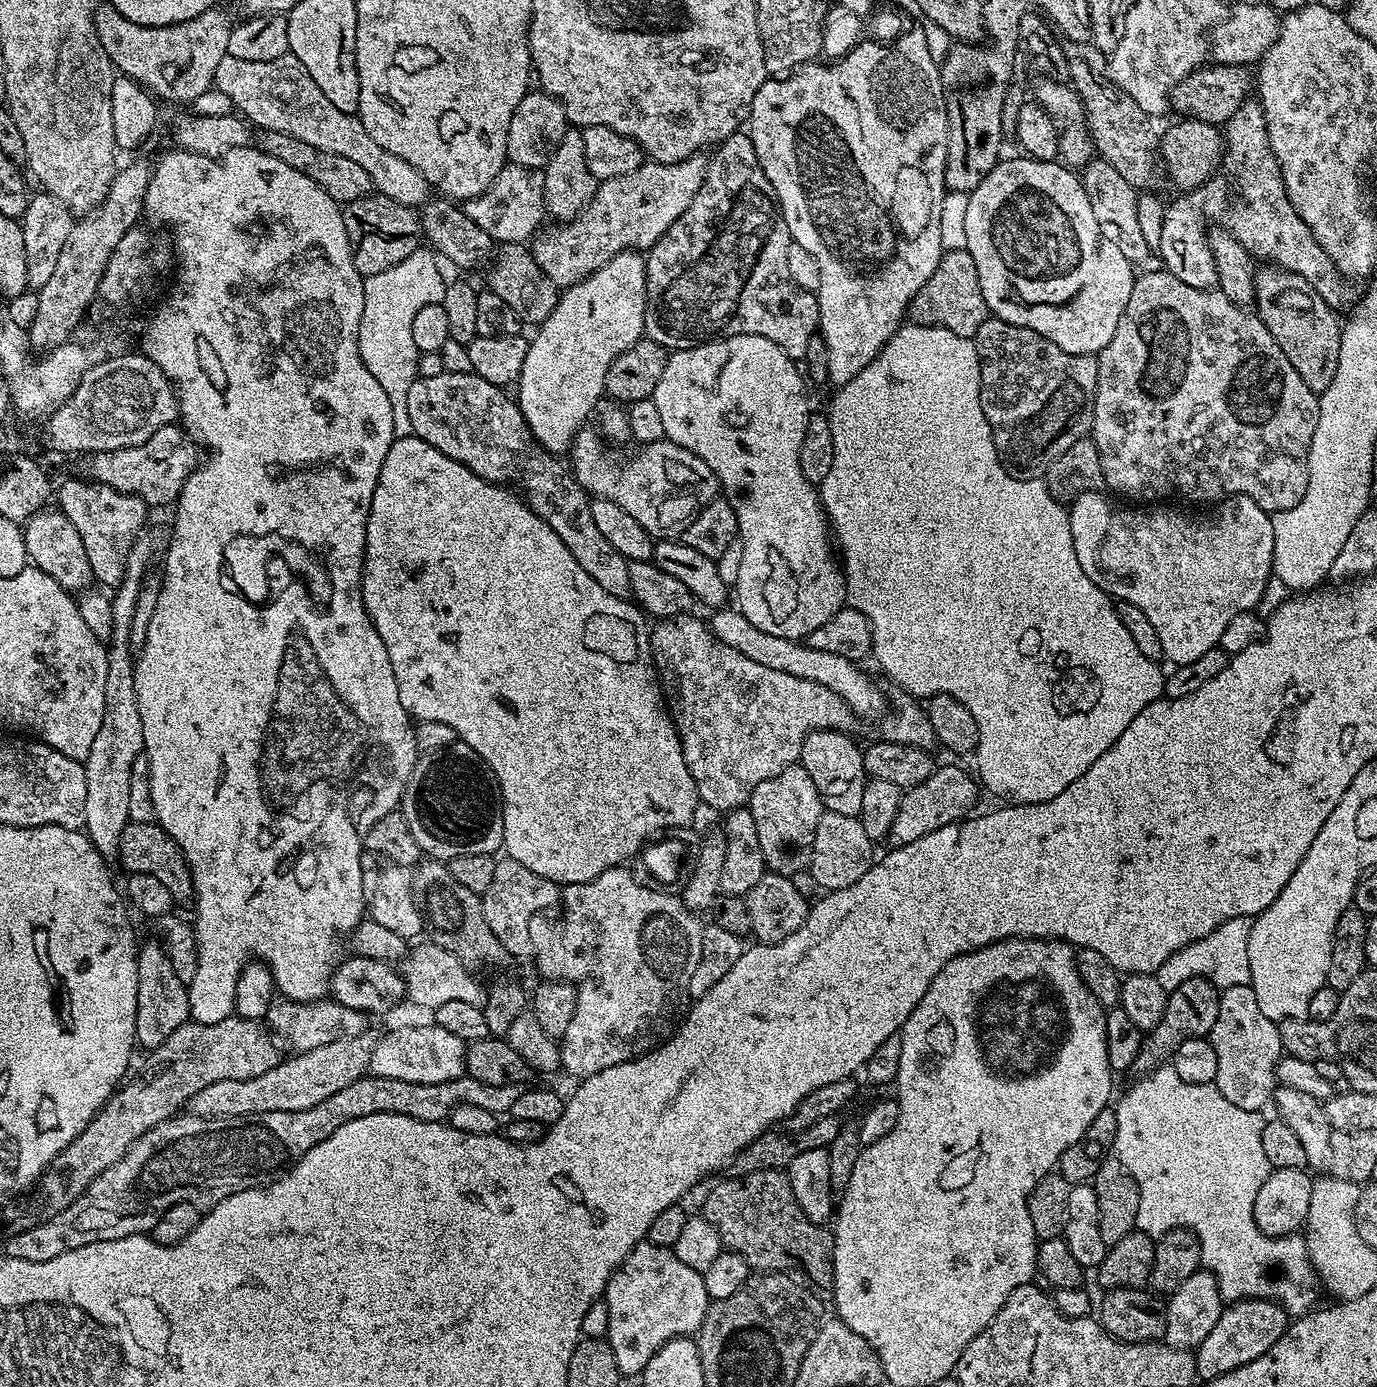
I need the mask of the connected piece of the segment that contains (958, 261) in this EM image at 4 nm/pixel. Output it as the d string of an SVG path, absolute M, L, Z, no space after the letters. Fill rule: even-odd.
M959 248L945 252L938 262L938 270L930 274L930 282L914 294L908 304L907 319L914 324L945 328L959 336L975 337L978 326L990 319L986 298L982 298L982 286L978 286L978 266L967 250Z

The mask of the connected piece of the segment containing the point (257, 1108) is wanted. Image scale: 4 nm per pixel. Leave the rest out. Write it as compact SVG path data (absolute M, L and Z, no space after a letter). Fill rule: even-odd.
M369 1030L354 1038L342 1038L342 1042L330 1042L330 1046L318 1046L309 1052L298 1052L281 1059L274 1070L258 1074L258 1078L210 1082L210 1086L198 1090L190 1101L190 1112L202 1118L234 1118L255 1112L274 1110L310 1110L318 1102L326 1102L330 1094L338 1094L350 1082L358 1082L370 1069L370 1054L378 1036Z

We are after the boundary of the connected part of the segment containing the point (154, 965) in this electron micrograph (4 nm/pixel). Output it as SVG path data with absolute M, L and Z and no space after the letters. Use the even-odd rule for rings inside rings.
M163 943L139 945L136 961L138 962L138 1006L136 1007L136 1042L144 1050L162 1046L178 1026L189 1023L190 1002L188 989L174 974L174 966L170 966L170 958L166 954Z

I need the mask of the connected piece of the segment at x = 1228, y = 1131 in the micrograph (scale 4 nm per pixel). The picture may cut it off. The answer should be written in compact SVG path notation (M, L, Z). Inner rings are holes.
M1170 1066L1156 1068L1152 1072L1141 1075L1137 1080L1140 1081L1121 1098L1120 1105L1115 1105L1118 1130L1111 1147L1111 1151L1122 1162L1122 1166L1131 1174L1138 1186L1136 1228L1153 1238L1165 1236L1167 1232L1172 1232L1176 1228L1186 1228L1189 1232L1193 1232L1200 1244L1201 1265L1211 1272L1212 1277L1218 1282L1220 1296L1224 1301L1272 1300L1280 1305L1289 1317L1303 1316L1317 1303L1316 1288L1318 1292L1316 1271L1310 1262L1310 1254L1303 1235L1267 1236L1262 1234L1262 1230L1258 1230L1258 1226L1254 1222L1254 1198L1258 1198L1258 1186L1262 1186L1262 1182L1266 1182L1270 1171L1268 1159L1262 1150L1262 1130L1266 1123L1265 1117L1260 1112L1242 1110L1238 1106L1234 1106L1234 1102L1226 1102L1226 1098L1222 1098L1222 1094L1216 1089L1215 1083L1191 1084L1190 1082L1182 1082L1182 1078L1178 1078L1178 1074Z

